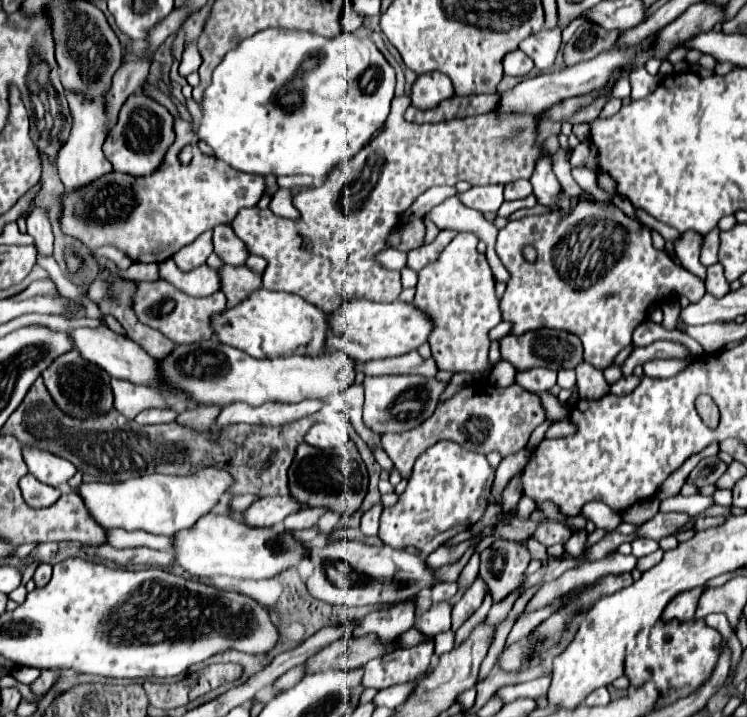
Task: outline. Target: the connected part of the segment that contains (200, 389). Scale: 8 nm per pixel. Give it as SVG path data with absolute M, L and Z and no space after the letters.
M216 339L178 345L166 359L160 361L166 385L184 391L200 405L230 405L242 401L252 407L270 401L298 403L304 399L324 399L332 391L344 391L354 383L354 367L356 359L340 349L326 351L316 357L292 355L282 359L254 359Z

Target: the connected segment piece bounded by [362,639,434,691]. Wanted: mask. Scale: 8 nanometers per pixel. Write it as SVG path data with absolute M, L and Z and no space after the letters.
M426 639L410 649L400 649L396 653L376 657L364 665L362 685L376 691L416 681L430 667L434 655L434 639Z

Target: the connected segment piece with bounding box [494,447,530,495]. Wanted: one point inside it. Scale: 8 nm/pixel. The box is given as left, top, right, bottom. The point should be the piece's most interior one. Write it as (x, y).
(507, 469)

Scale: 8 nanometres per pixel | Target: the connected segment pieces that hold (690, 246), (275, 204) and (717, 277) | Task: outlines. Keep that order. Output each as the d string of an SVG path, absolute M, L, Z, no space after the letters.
M684 233L682 239L678 239L674 243L676 247L676 255L682 261L682 267L690 273L694 273L696 277L704 279L706 277L706 267L700 263L698 255L700 255L700 245L702 245L702 235L692 235L692 233Z
M292 187L292 189L278 189L274 195L272 195L272 201L270 201L270 211L274 211L276 215L280 217L290 217L290 219L296 219L298 217L298 211L294 209L292 205L292 197L298 193L298 191L304 191L308 187Z
M720 263L708 267L708 291L716 297L724 297L730 291L730 283L724 277L724 269Z

